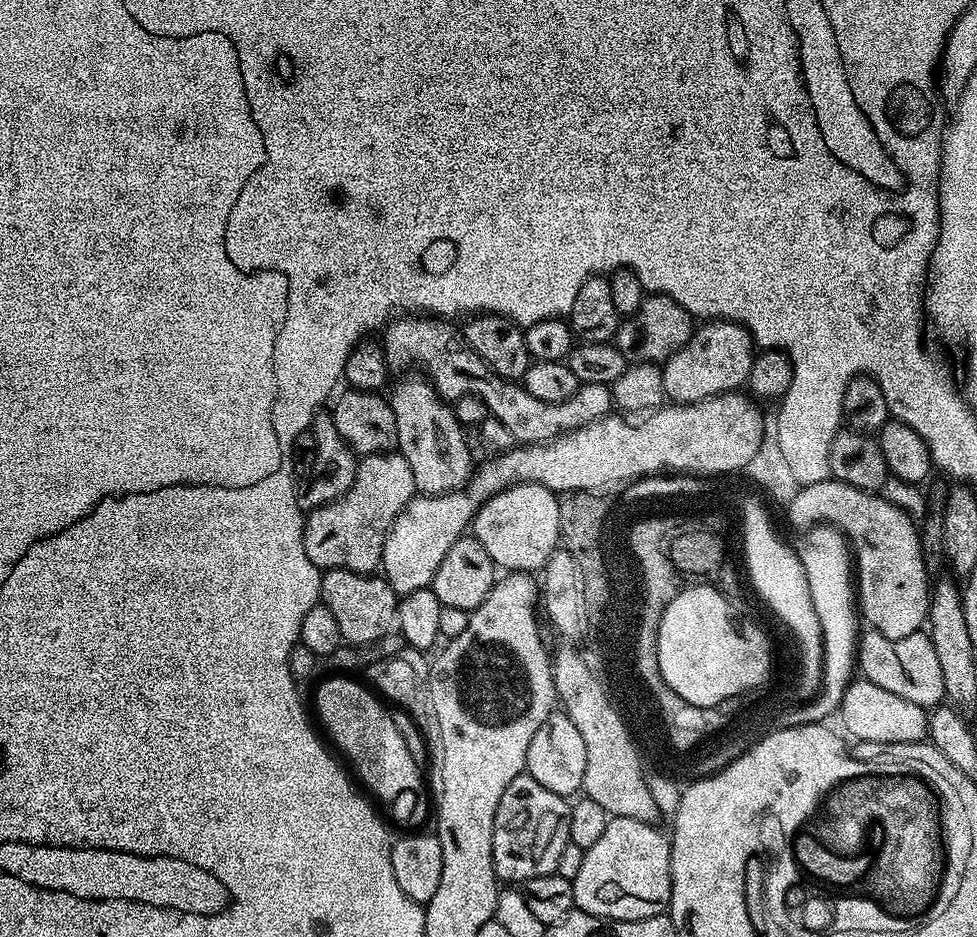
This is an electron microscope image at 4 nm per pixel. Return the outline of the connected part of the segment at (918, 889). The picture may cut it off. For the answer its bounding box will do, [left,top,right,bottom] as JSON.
[852,774,945,918]

